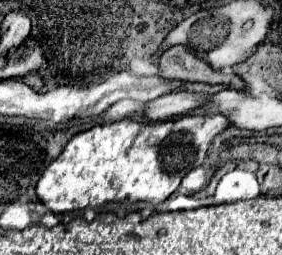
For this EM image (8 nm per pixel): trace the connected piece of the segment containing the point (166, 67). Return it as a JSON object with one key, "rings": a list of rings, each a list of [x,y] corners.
{"rings":[[[171,47],[167,49],[159,59],[159,71],[165,79],[179,79],[179,81],[199,81],[209,85],[227,85],[231,89],[247,91],[245,81],[235,75],[231,69],[213,71],[205,61],[199,61],[197,57],[191,57],[187,49],[183,47]]]}

